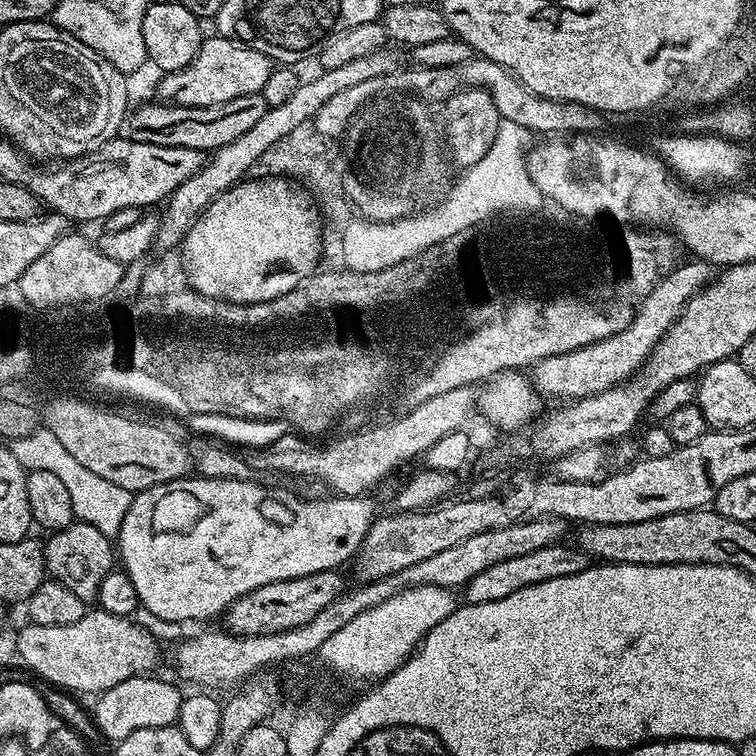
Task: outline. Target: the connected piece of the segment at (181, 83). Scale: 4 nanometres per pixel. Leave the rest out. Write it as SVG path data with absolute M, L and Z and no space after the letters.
M219 34L204 38L193 60L184 69L163 73L156 84L155 99L162 104L171 104L177 108L205 108L206 106L222 106L222 102L230 102L243 96L255 97L266 86L266 78L270 78L274 62L262 50L254 50L237 40L231 40Z

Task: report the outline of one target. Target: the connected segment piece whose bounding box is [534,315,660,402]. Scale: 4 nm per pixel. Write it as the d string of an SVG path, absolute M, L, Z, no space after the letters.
M633 315L632 323L610 338L602 338L578 350L540 360L534 366L534 387L541 397L561 396L564 402L581 400L584 396L610 390L611 387L627 382L643 367L659 340L656 332L648 332L648 328L644 328L644 318Z

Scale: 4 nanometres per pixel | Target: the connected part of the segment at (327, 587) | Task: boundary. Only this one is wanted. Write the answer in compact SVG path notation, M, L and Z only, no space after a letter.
M331 568L322 570L318 574L306 574L302 578L290 578L282 582L274 582L262 586L258 590L250 590L250 594L238 597L222 614L223 631L229 632L231 636L253 636L254 634L278 634L282 630L294 630L294 626L302 626L310 622L310 618L322 611L334 598L338 598L346 590L344 585L343 571Z

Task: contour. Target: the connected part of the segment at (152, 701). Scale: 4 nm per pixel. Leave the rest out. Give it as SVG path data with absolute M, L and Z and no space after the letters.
M156 674L126 678L118 682L118 686L110 686L110 690L95 697L94 719L97 730L105 741L121 742L136 730L173 726L178 718L178 710L182 710L184 697L183 691L179 692L168 680L159 680Z

